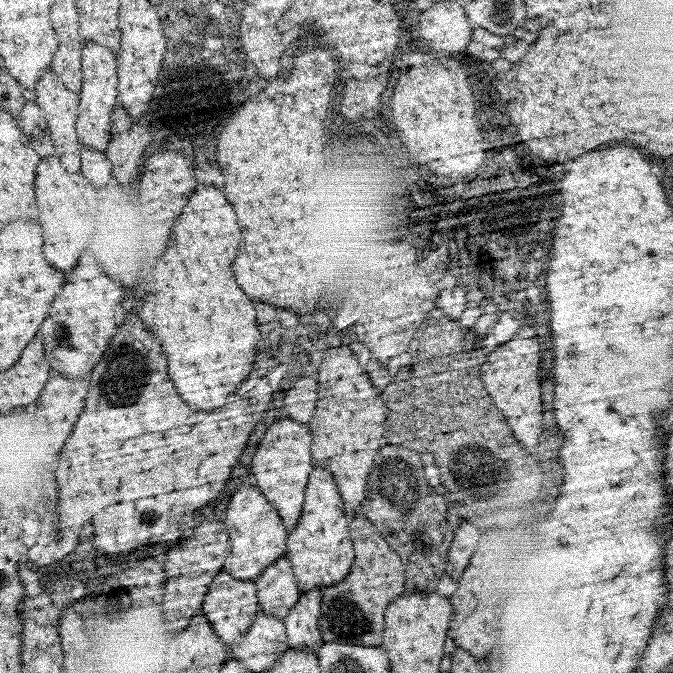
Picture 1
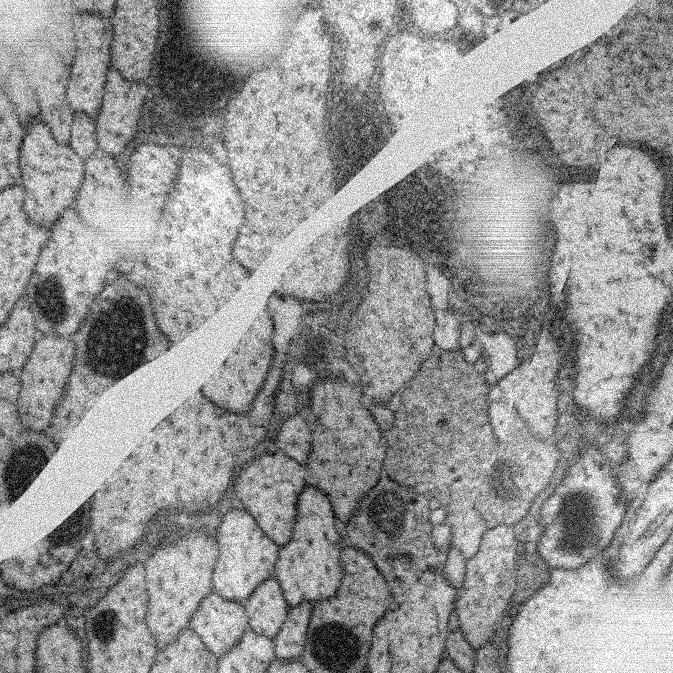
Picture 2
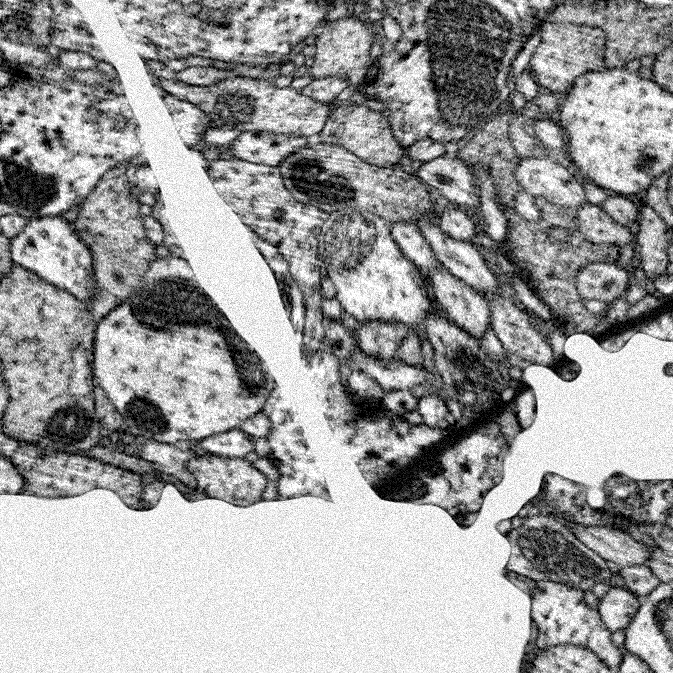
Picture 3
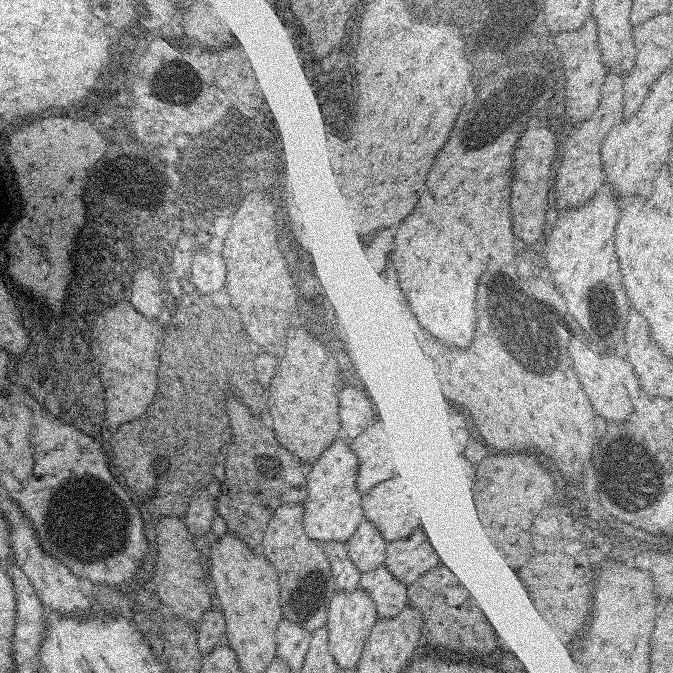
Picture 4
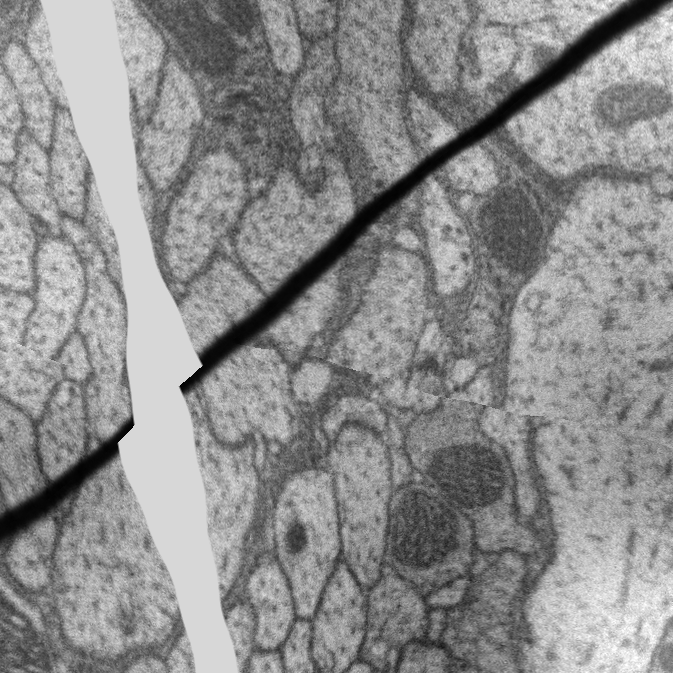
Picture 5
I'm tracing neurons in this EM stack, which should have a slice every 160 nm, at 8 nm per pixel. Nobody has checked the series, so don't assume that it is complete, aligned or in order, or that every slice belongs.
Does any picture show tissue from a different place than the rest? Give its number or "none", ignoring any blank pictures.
3

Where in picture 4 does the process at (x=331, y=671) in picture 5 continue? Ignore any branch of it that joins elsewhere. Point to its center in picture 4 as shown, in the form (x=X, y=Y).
(x=332, y=511)

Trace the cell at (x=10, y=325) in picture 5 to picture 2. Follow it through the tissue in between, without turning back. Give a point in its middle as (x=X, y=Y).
(x=0, y=246)

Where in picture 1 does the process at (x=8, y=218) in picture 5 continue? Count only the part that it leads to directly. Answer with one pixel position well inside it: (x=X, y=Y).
(x=1, y=184)

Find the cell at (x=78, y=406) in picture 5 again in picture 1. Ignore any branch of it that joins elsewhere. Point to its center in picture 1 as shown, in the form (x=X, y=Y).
(x=21, y=385)

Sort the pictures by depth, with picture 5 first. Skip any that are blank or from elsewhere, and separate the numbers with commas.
5, 1, 2, 4

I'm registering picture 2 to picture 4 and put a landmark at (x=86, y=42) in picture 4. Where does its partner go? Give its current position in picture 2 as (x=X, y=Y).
(x=565, y=91)

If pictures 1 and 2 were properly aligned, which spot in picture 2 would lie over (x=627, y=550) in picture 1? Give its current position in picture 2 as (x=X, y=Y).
(x=628, y=552)

